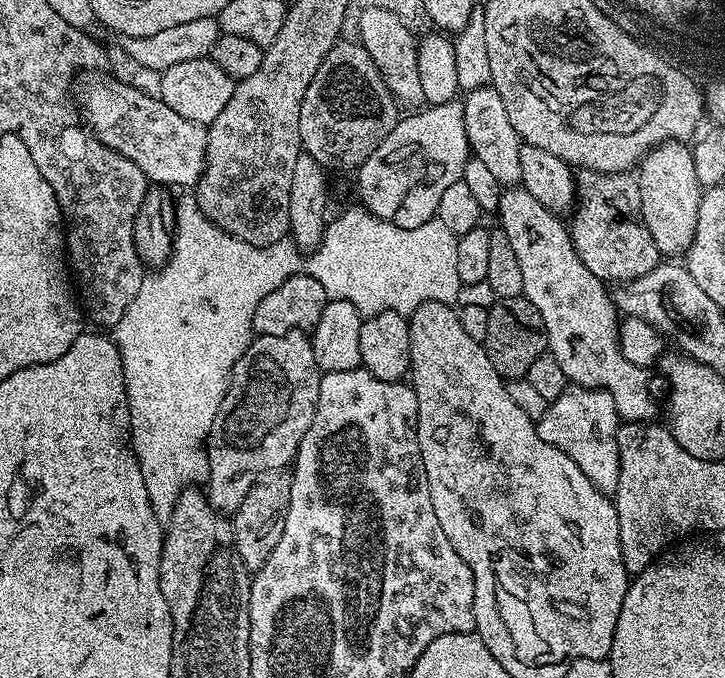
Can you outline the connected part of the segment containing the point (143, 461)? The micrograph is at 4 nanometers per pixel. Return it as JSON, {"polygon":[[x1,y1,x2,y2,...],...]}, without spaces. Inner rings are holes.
{"polygon":[[184,194,181,196,184,197,179,197,176,200,176,235,172,237,171,258,159,270,153,271,156,272,153,276,152,273,145,275,142,286,138,290,138,295,134,297,134,302,130,302,130,310,126,310,126,314,122,314,122,318,116,323,114,329,114,339,122,358,122,370,124,371,126,394,128,395,128,409,132,423,132,449,138,458,138,466,142,470,142,482,146,482,146,494,150,494,150,506,161,522,166,522,172,517,174,506,186,489,199,485,208,479,208,435,210,434,210,426,214,426,214,414,218,414,218,406,222,406,222,398,226,394,226,386,230,374,234,370,234,362,238,362,238,358,242,358,242,354,254,339,252,331,254,310,258,310,258,302,262,302,262,298,266,298,266,294,278,290,278,286,282,286,282,282,286,282,291,276,303,273,305,276,318,278,318,282,322,282,322,290,326,290,329,300,350,302,360,311,361,317,367,318,391,308,398,314,411,317,412,312,418,310,418,306,422,306,427,300,455,305,461,299,459,296,460,291,462,291,462,285,458,278,457,237,438,218,430,222,422,222,422,226,399,228,388,220,378,218,363,207,348,208,345,210,344,216,338,217,337,220,329,219,327,221,324,236,320,239,320,245,311,249,305,255,308,257,303,260,300,257,303,256,301,249,297,248,291,238,279,240,266,248,259,248,250,242,242,242,242,238,231,236,229,232,222,230,214,222,210,222,210,218,206,218,206,214,202,214,195,195]]}

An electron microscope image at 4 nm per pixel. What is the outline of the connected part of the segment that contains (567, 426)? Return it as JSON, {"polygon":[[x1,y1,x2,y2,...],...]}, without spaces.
{"polygon":[[569,386,558,398,549,403,548,408,535,421,536,433,542,442,562,450,566,458,572,459,578,470,594,482,602,493,615,493,618,486,618,430,622,421,614,406,614,398,600,388,582,388]]}

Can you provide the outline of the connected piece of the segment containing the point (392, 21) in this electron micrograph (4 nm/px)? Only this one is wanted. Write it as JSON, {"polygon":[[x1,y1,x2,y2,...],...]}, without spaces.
{"polygon":[[364,8,360,12,358,40,370,54,374,66,378,66,378,74,382,74,382,82,386,82,397,105,401,109,408,108,404,110,419,109,425,103,425,98,418,62,418,40,412,37,403,18,388,8]]}

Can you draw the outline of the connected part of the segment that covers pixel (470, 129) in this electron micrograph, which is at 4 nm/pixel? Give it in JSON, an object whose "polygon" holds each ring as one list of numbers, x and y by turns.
{"polygon":[[487,85,480,89,469,91,462,100,463,126,466,128,469,151,473,157,488,167,493,177,503,187,515,187,521,180,521,150,522,143,514,126,507,117,502,98,495,88]]}

